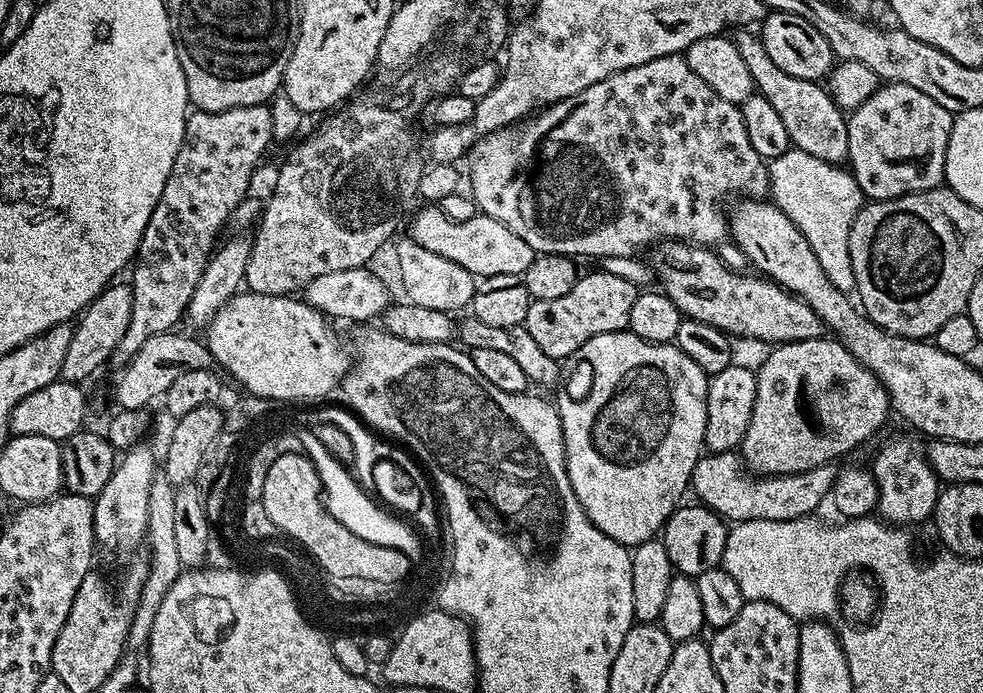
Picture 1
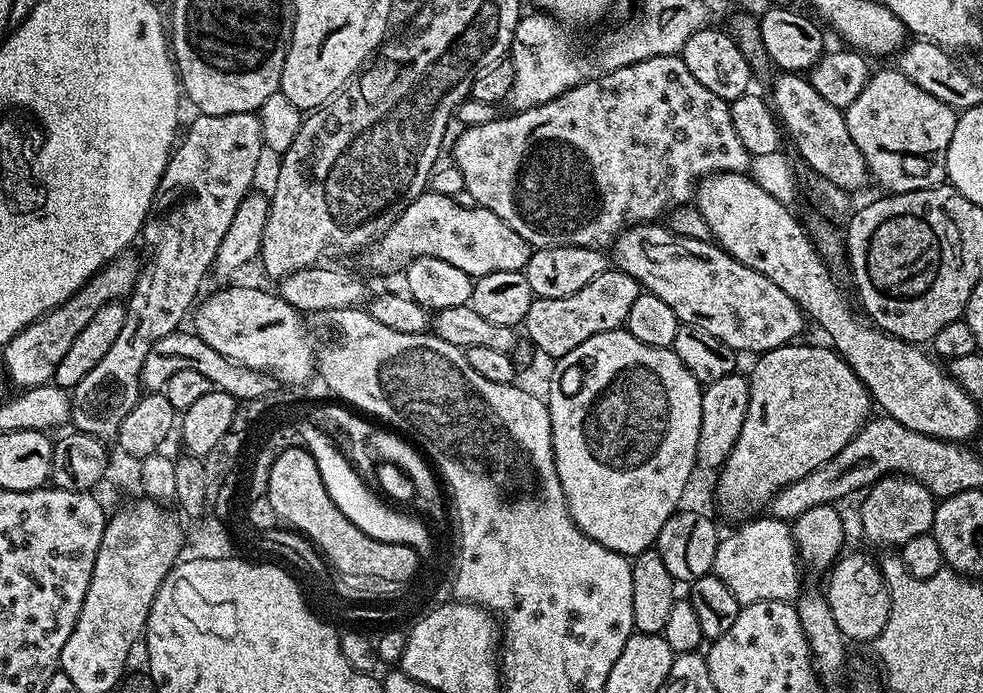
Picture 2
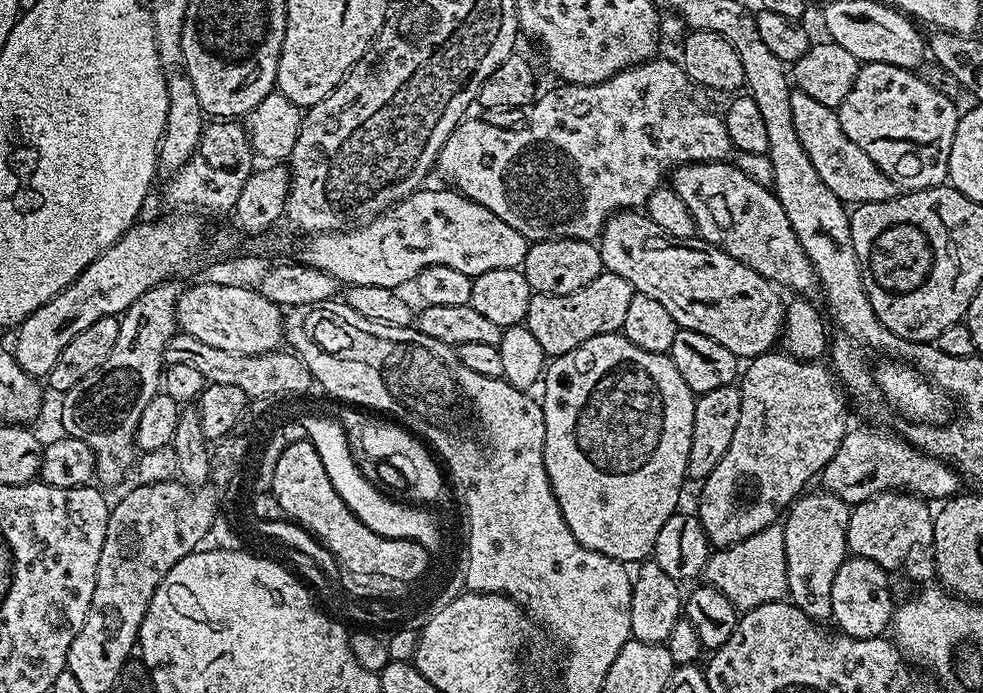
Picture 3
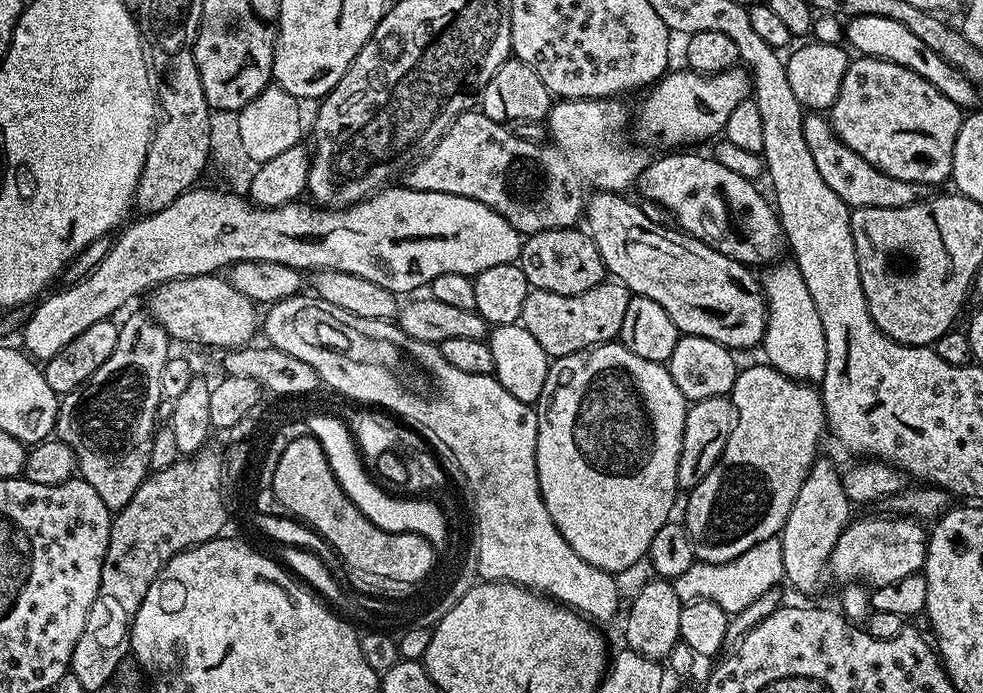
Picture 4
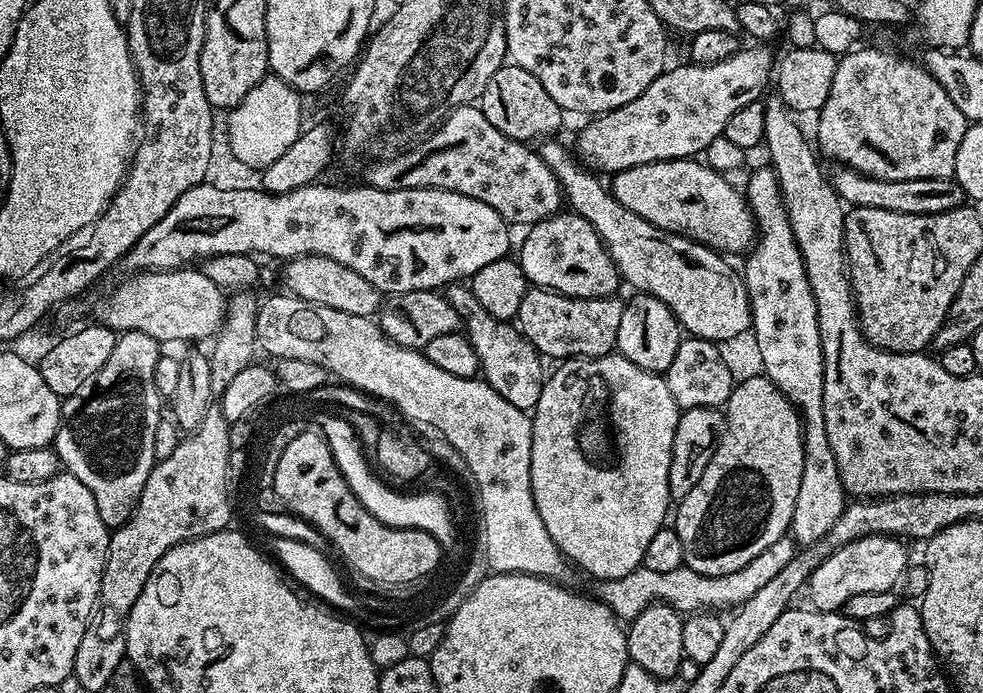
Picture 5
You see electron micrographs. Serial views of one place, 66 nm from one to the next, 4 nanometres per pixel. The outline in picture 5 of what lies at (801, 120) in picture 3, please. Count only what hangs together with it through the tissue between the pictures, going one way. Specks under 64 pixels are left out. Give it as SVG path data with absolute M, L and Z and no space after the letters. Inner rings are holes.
M847 166L833 167L830 179L845 205L874 210L894 210L898 214L942 214L965 203L962 186L954 178L906 178L879 180Z

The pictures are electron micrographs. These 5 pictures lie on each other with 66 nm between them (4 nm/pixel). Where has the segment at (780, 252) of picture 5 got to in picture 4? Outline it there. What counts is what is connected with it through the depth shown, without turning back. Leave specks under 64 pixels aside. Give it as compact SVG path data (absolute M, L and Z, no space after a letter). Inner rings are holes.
M795 263L771 265L761 279L767 316L761 347L763 359L783 376L801 382L819 382L826 374L826 340L818 310ZM824 458L815 460L806 474L806 482L802 482L802 490L798 490L798 498L794 498L790 506L784 531L779 535L784 580L792 583L802 595L814 595L819 590L824 576L826 580L828 560L842 530L850 523L850 517L853 515L851 507L853 508L853 505L844 489L841 469L839 467L836 469Z

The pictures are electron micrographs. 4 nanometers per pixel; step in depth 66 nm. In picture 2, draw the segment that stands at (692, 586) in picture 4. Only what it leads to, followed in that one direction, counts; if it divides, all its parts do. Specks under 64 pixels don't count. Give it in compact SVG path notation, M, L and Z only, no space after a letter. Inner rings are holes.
M752 518L741 523L737 532L725 535L714 554L711 575L718 577L730 590L740 605L763 600L795 601L802 591L800 568L796 565L798 553L789 525L783 520Z

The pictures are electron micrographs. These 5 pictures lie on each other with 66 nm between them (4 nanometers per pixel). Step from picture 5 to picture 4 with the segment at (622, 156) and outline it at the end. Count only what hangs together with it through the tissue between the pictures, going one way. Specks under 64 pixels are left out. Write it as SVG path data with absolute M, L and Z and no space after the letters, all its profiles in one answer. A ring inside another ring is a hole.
M737 66L719 72L716 76L704 76L701 72L683 70L684 72L669 71L651 85L648 97L640 108L640 113L635 113L634 128L640 131L644 140L653 140L656 144L672 144L668 146L692 146L698 140L708 140L711 136L719 137L726 126L726 118L738 106L738 102L749 99L752 91L752 81L749 73L743 67Z

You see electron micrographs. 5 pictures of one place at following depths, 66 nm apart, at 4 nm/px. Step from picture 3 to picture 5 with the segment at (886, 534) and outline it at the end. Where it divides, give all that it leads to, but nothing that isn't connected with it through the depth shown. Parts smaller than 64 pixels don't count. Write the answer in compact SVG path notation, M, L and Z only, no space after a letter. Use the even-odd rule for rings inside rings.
M879 534L862 536L832 552L808 577L806 593L812 599L811 607L818 612L834 612L843 609L845 602L856 594L893 591L908 564L908 548L904 544L907 543L903 539Z

